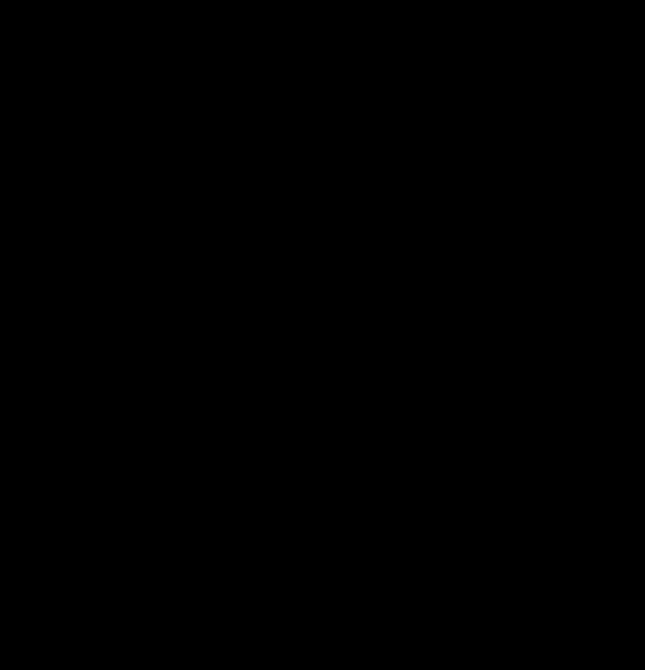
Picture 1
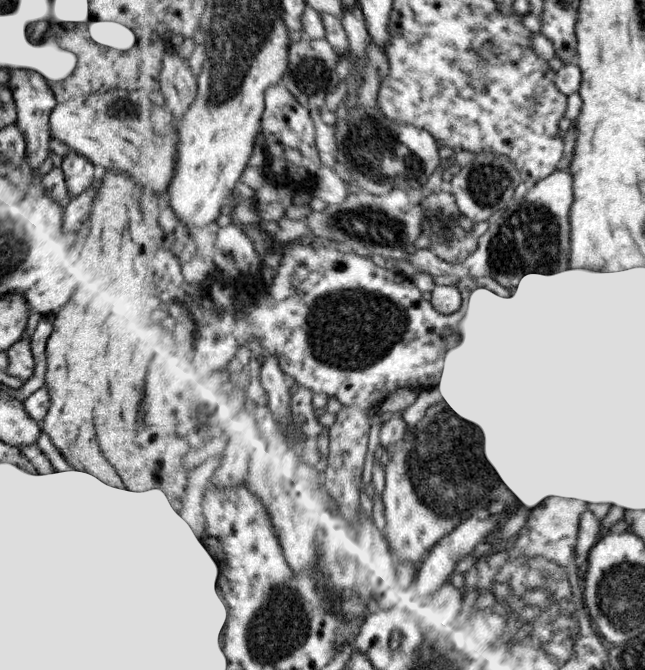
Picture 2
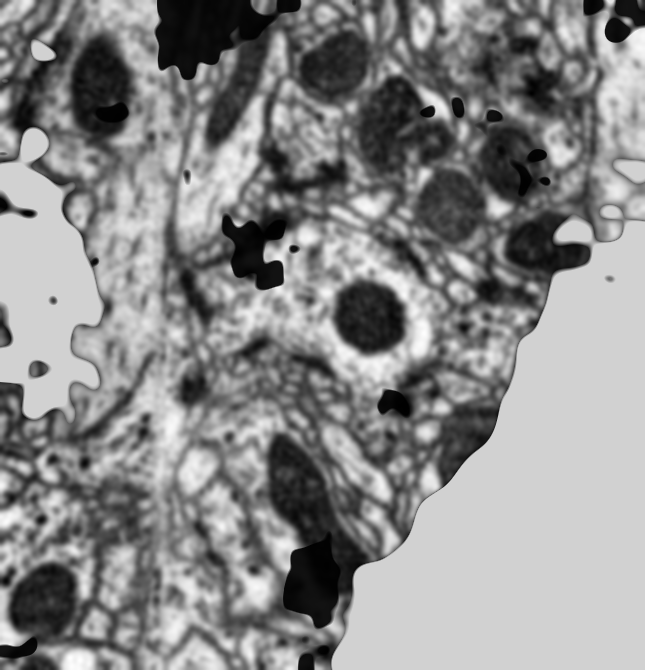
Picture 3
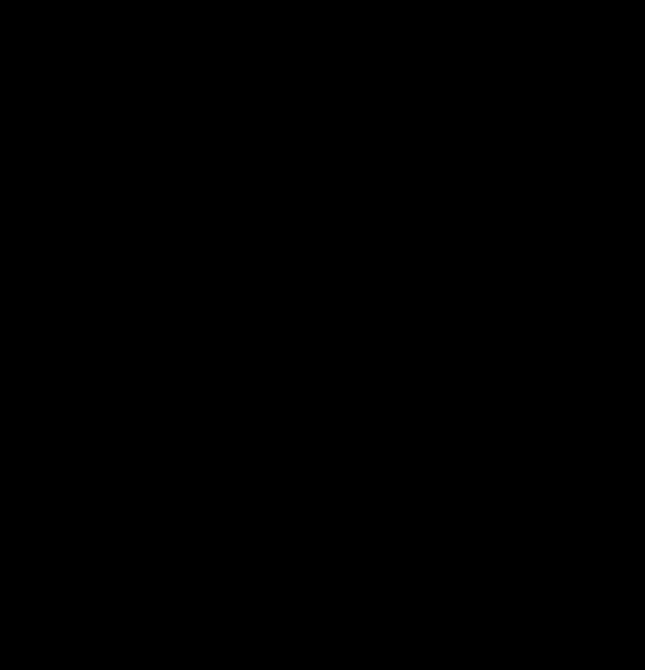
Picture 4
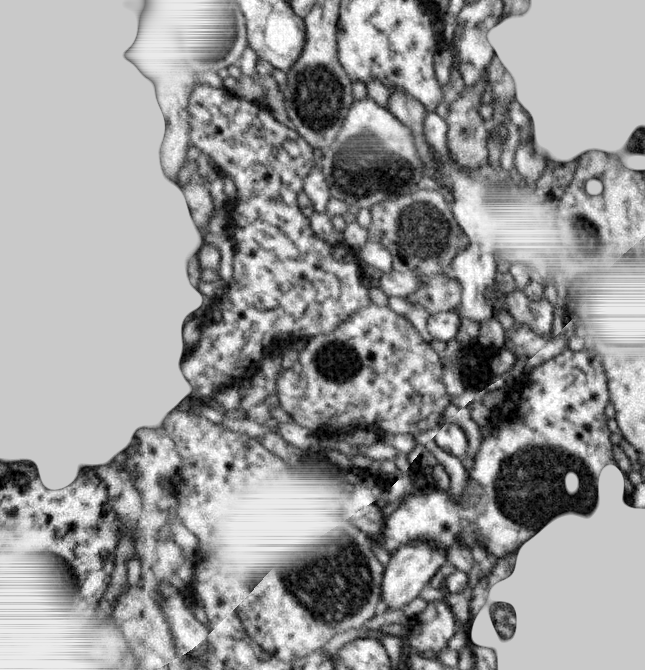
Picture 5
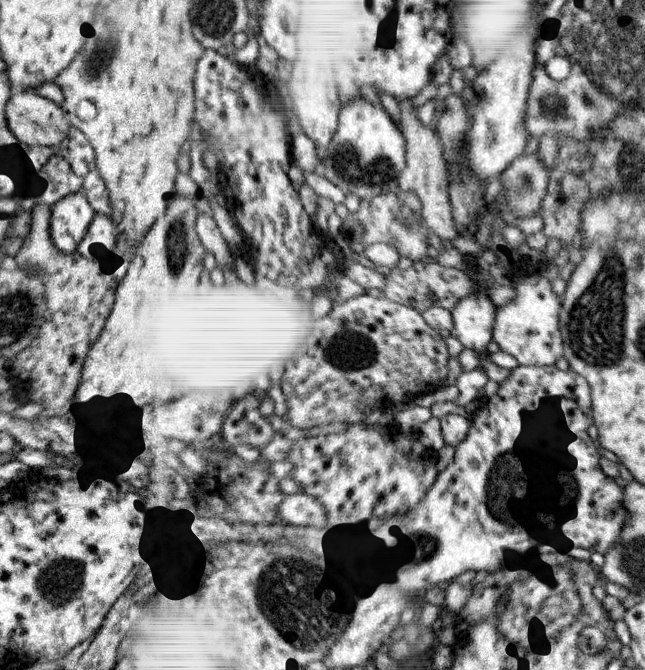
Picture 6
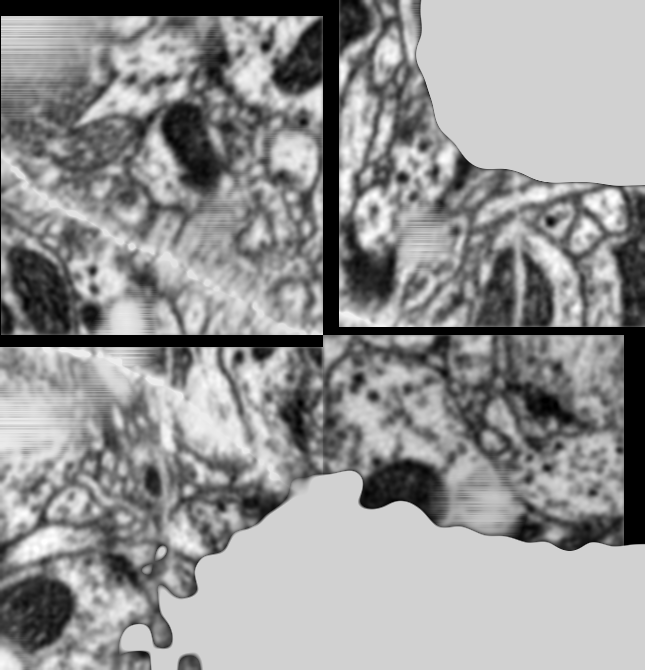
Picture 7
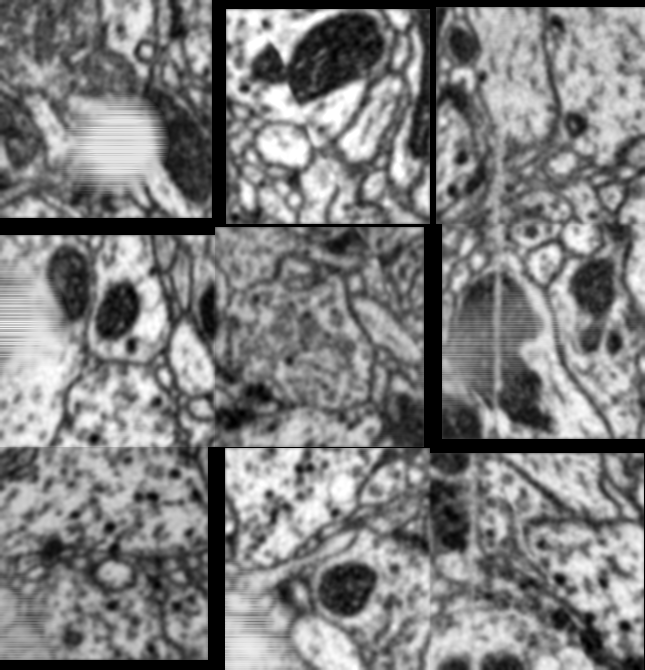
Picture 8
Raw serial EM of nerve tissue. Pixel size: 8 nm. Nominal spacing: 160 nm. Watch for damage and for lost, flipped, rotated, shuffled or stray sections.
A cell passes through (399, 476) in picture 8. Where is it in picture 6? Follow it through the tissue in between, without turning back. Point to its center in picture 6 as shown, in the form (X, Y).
(298, 509)

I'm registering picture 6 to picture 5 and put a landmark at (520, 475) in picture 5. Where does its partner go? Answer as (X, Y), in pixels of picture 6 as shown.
(510, 477)

